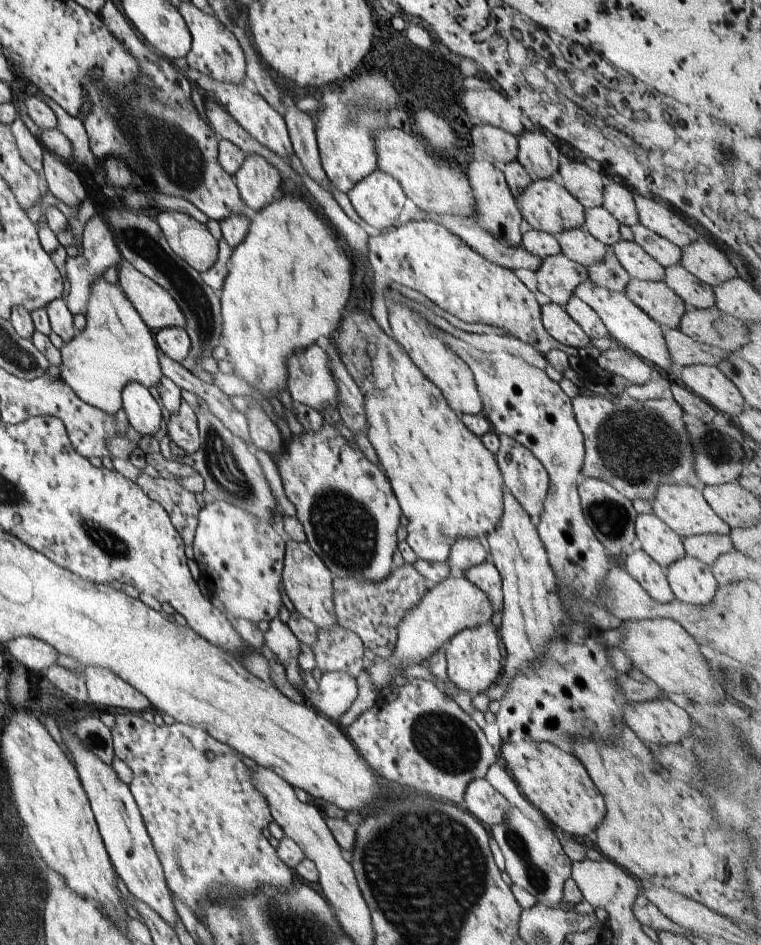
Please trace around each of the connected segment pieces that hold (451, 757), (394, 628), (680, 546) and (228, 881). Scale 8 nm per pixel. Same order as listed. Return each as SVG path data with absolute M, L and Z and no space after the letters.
M408 678L409 681L399 688L399 694L394 700L385 699L384 695L380 694L377 698L375 705L364 711L354 722L347 727L344 727L344 732L353 742L353 745L357 751L362 754L364 760L371 766L376 772L380 772L382 776L386 776L388 780L394 780L401 784L404 789L409 792L415 791L418 793L424 793L426 796L440 799L444 802L448 801L454 805L458 805L460 808L465 808L465 790L473 781L477 778L482 778L487 773L489 766L497 760L494 746L488 743L484 731L481 726L450 696L442 692L435 683L430 680L424 680L421 678Z
M404 563L402 567L392 566L390 574L381 581L367 581L360 577L334 577L333 576L333 609L338 622L348 630L355 632L368 650L374 652L377 659L389 657L395 650L395 644L399 639L399 626L406 613L418 606L430 586L427 580L416 570L413 564Z
M637 513L635 533L642 549L663 568L686 554L683 539L654 514Z
M118 714L115 719L116 726L111 730L113 751L132 769L129 789L140 809L174 898L182 900L200 920L210 897L218 903L229 901L234 895L254 894L266 885L285 889L294 884L291 868L280 860L277 850L262 835L262 830L273 820L268 803L253 785L249 768L233 749L204 729L190 724L176 721L171 725L158 726L145 721L140 714Z

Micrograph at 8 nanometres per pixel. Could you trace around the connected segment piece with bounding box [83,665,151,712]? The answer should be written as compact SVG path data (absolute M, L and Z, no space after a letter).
M90 665L85 667L83 675L90 702L100 708L112 706L132 712L151 710L150 701L111 670Z

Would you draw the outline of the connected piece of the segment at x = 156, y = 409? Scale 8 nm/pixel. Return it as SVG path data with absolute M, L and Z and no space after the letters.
M128 381L121 390L122 404L132 425L142 436L152 436L158 430L164 430L162 410L152 397L147 386L136 381Z

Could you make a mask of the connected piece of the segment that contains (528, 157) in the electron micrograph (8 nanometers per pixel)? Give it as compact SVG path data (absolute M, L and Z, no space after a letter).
M539 128L532 131L524 130L517 137L519 151L517 161L524 170L535 180L547 179L558 172L560 151L556 142L550 142Z

